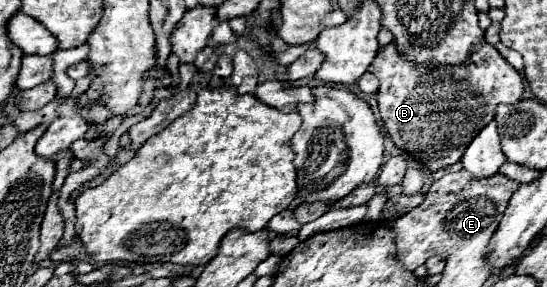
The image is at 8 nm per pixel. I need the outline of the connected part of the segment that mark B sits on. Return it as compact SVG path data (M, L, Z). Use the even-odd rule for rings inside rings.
M394 42L388 46L382 46L374 62L370 64L370 70L374 76L380 80L380 90L378 90L378 110L384 122L386 132L394 140L394 144L408 152L414 160L424 164L428 170L436 172L440 168L446 168L454 162L458 162L466 150L466 146L474 140L478 130L482 130L496 114L498 104L516 104L524 96L524 84L520 74L498 54L494 46L488 42L480 42L474 46L470 52L470 58L458 66L446 66L446 64L418 64L408 58L402 58L398 54L398 48ZM438 106L464 106L460 110L446 110L446 112L460 112L460 114L446 114L444 120L426 120L432 114L438 114Z

